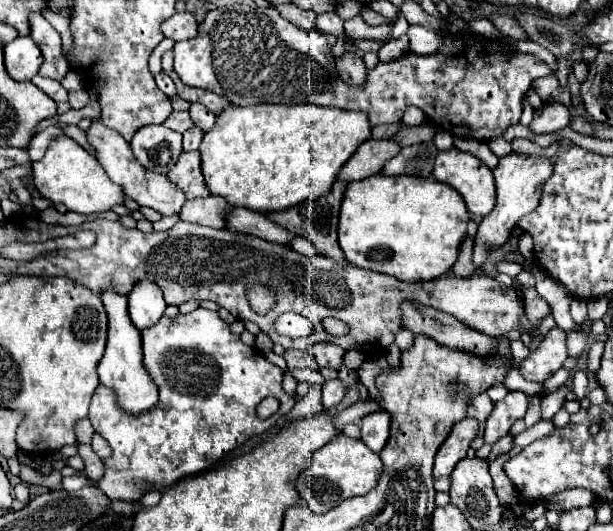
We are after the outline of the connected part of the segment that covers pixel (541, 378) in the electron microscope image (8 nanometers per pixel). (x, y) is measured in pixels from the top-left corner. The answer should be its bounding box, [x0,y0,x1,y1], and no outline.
[519,328,567,382]

